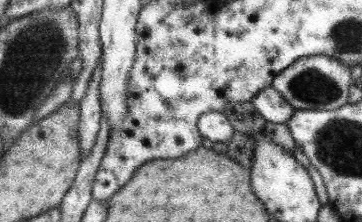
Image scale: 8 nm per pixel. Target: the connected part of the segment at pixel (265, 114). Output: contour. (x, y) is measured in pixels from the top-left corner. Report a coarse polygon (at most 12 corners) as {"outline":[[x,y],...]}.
{"outline":[[272,86],[250,103],[263,120],[283,124],[294,108]]}

